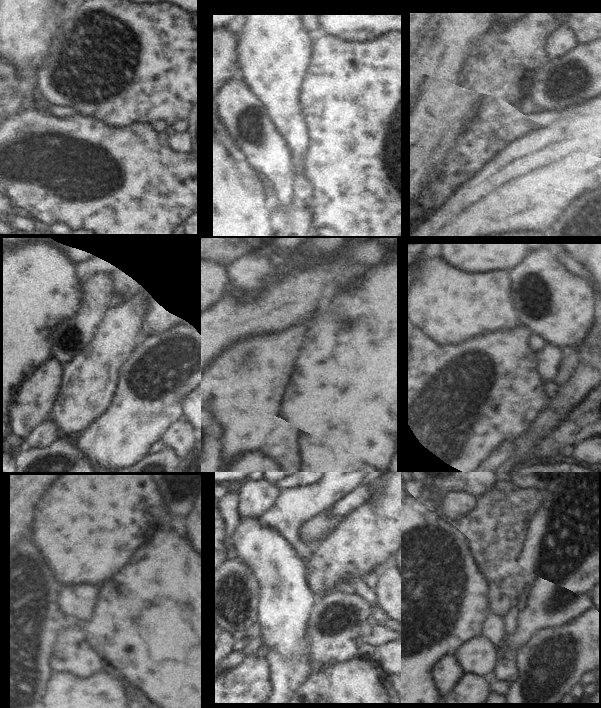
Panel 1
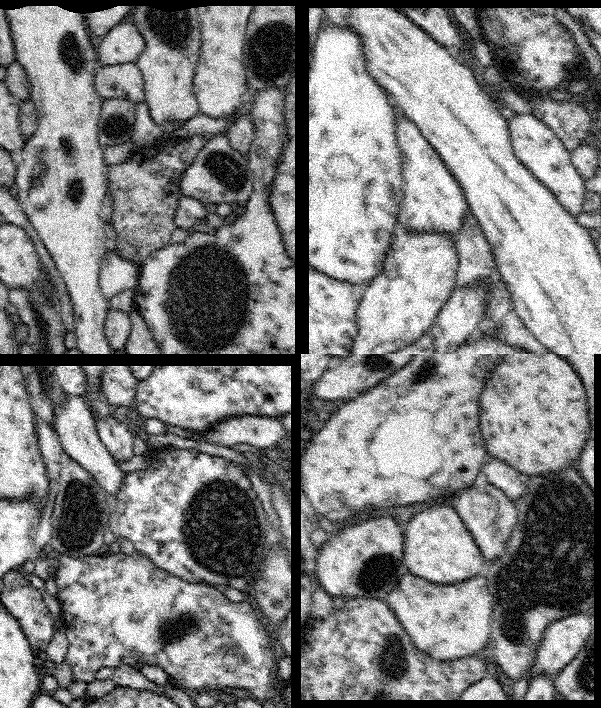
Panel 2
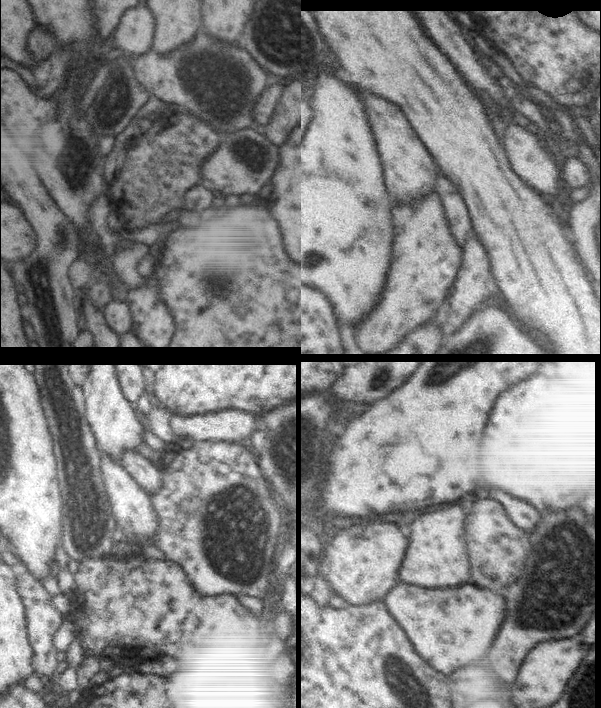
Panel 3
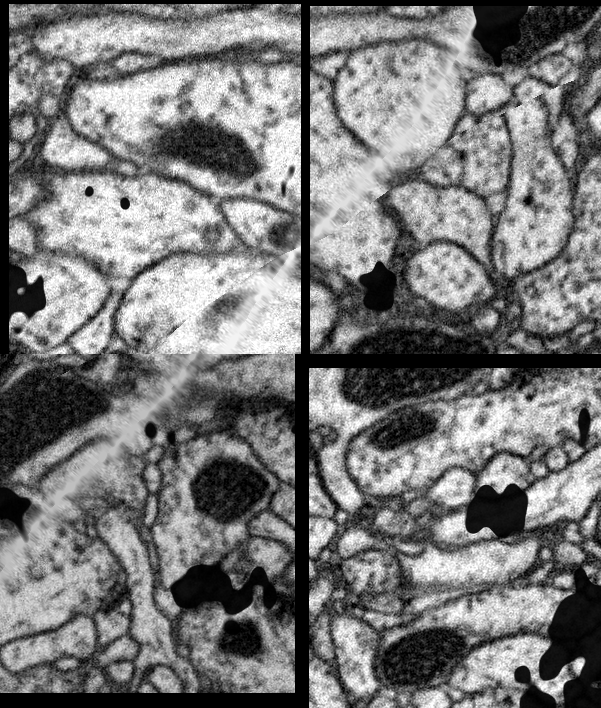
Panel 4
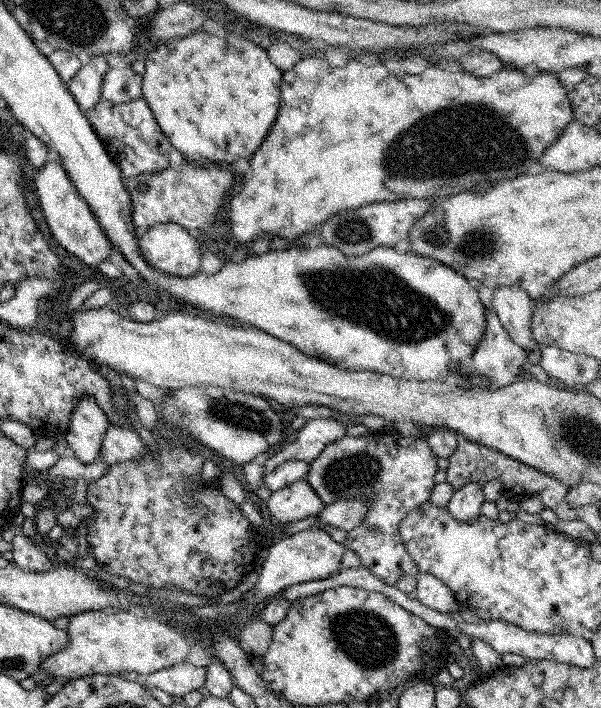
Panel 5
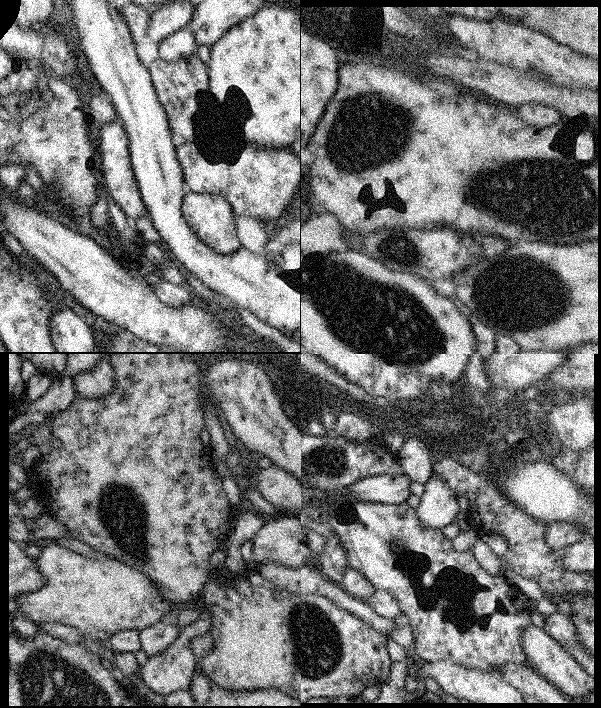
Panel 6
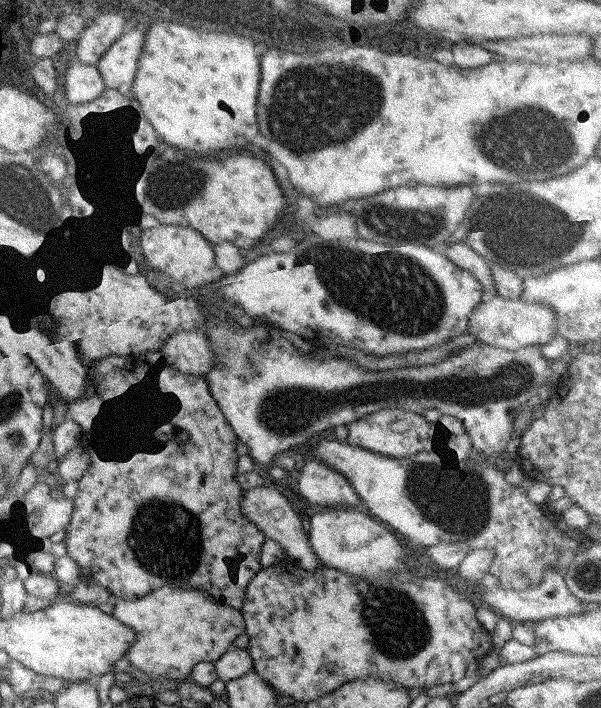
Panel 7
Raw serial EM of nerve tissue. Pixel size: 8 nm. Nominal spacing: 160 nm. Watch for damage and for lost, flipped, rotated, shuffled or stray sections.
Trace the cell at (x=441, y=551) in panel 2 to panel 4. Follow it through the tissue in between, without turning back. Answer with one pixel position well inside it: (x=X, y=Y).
(x=453, y=215)

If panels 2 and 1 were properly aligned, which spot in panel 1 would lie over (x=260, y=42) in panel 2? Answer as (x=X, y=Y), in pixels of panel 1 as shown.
(x=81, y=328)

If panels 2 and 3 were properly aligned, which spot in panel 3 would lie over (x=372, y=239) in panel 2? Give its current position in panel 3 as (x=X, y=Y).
(x=364, y=242)

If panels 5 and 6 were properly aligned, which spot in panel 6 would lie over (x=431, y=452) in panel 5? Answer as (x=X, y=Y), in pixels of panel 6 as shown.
(x=398, y=474)

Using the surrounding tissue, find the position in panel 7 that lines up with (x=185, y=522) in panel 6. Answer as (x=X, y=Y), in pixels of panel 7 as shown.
(x=230, y=546)

